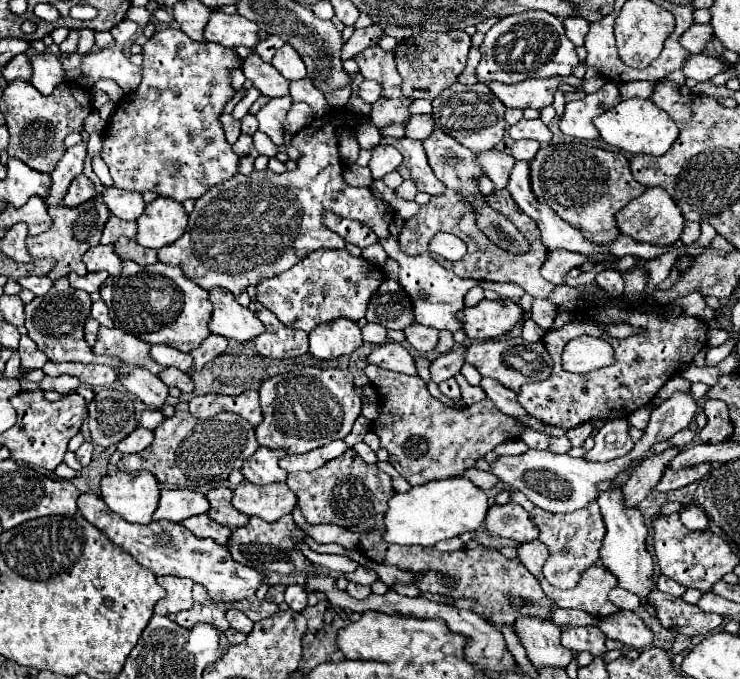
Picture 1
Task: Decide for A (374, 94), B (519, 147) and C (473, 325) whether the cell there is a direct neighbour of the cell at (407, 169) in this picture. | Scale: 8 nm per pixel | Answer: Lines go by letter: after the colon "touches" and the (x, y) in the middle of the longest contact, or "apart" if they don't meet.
A: apart
B: apart
C: apart

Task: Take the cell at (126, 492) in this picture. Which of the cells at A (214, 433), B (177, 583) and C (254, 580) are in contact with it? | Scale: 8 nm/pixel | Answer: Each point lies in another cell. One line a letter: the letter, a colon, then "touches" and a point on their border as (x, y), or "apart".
A: touches (139, 471)
B: apart
C: touches (119, 514)

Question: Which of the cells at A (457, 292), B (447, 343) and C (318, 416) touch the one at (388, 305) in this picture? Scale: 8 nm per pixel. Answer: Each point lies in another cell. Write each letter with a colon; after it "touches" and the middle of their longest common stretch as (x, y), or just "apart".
A: touches (409, 298)
B: apart
C: apart

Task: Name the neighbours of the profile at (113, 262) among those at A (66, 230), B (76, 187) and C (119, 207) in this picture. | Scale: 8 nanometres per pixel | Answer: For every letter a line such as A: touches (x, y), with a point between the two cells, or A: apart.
A: touches (83, 255)
B: apart
C: apart

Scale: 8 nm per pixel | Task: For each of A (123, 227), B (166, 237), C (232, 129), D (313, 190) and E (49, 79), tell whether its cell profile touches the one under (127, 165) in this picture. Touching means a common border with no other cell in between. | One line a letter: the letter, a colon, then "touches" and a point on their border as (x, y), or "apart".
A: apart
B: touches (170, 198)
C: touches (223, 130)
D: touches (216, 184)
E: apart

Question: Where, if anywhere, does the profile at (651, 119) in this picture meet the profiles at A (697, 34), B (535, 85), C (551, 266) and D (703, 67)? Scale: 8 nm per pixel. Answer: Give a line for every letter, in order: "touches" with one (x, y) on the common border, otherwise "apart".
A: apart
B: apart
C: apart
D: apart

